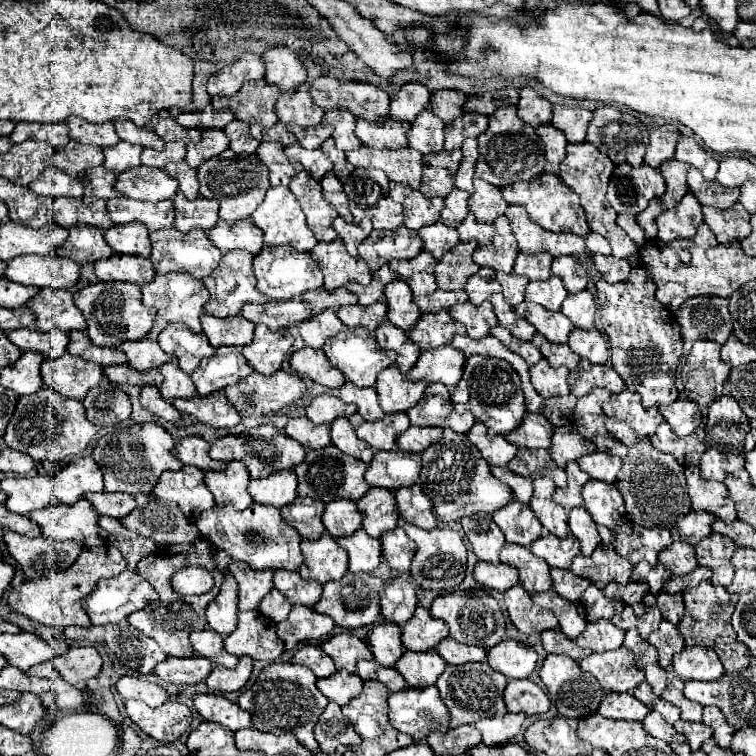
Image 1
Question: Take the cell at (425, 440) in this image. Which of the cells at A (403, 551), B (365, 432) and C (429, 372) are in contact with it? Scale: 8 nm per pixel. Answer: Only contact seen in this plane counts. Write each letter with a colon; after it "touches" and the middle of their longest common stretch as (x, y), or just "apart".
A: apart
B: touches (398, 433)
C: apart

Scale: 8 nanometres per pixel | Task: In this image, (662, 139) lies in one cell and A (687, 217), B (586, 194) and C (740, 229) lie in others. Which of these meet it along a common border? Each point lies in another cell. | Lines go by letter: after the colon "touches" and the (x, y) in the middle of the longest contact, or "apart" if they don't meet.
A: apart
B: apart
C: apart

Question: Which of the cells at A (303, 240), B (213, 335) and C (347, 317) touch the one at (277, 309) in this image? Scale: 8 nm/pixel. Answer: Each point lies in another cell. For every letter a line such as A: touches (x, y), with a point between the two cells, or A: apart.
A: apart
B: touches (247, 318)
C: apart

